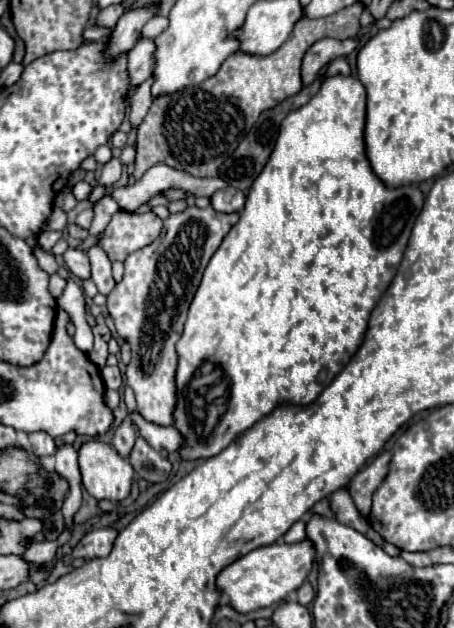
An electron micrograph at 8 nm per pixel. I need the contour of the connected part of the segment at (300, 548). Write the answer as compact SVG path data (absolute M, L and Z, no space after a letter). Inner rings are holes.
M310 540L296 542L296 544L270 544L256 548L242 556L240 560L232 562L218 574L216 586L228 594L228 604L236 612L252 612L264 606L278 604L280 600L288 598L292 592L300 588L300 584L308 578L316 560L316 548Z

